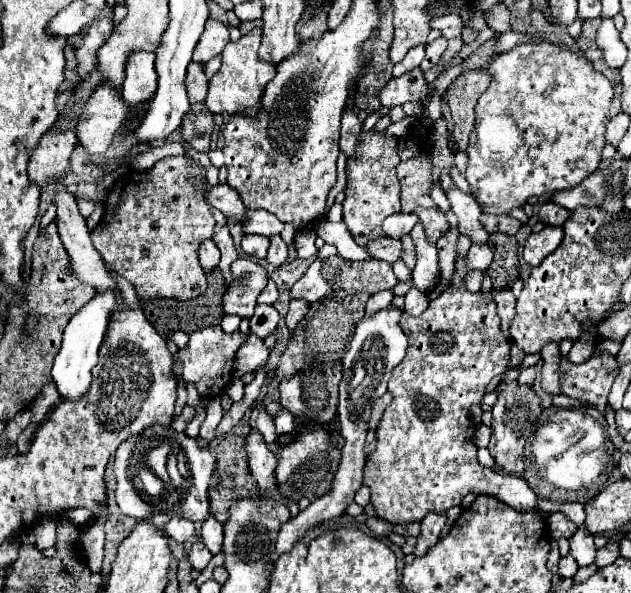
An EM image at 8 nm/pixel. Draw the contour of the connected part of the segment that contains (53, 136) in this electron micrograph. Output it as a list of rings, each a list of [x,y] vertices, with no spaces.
[[[48,130],[42,134],[36,150],[32,150],[28,174],[32,182],[38,186],[46,186],[48,182],[58,182],[68,172],[68,158],[76,146],[76,130]]]

